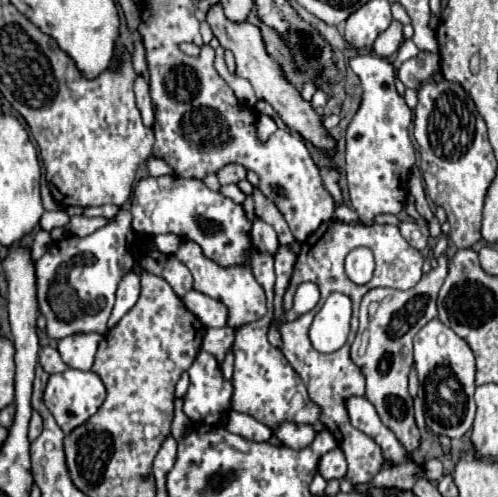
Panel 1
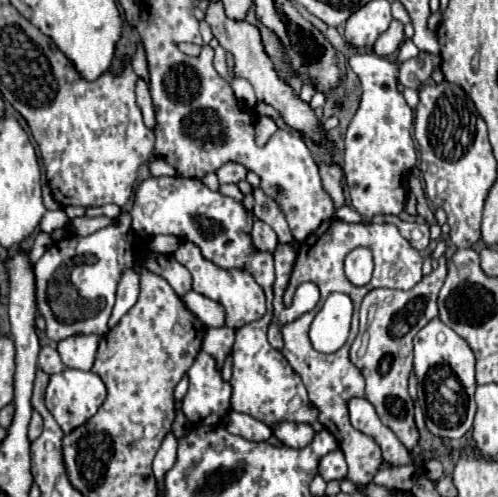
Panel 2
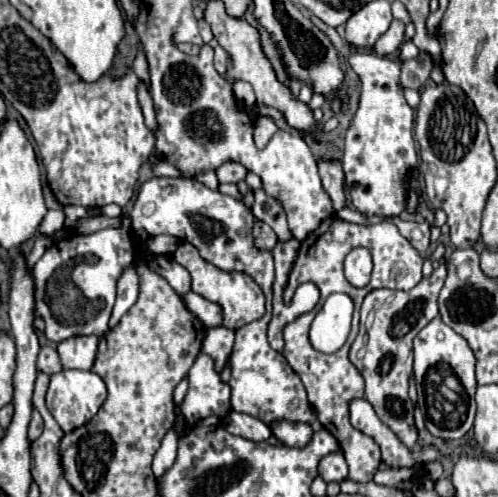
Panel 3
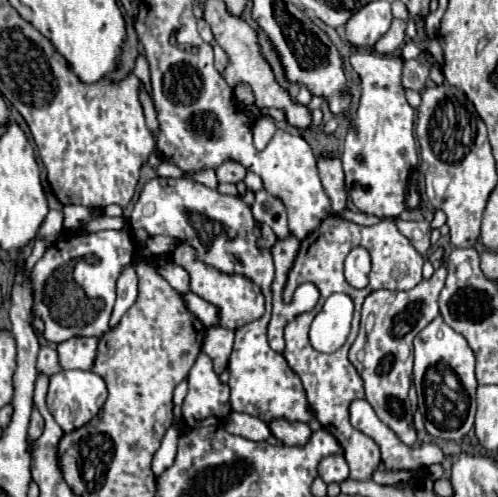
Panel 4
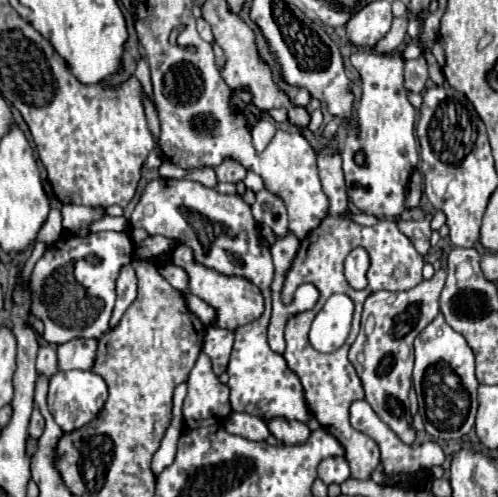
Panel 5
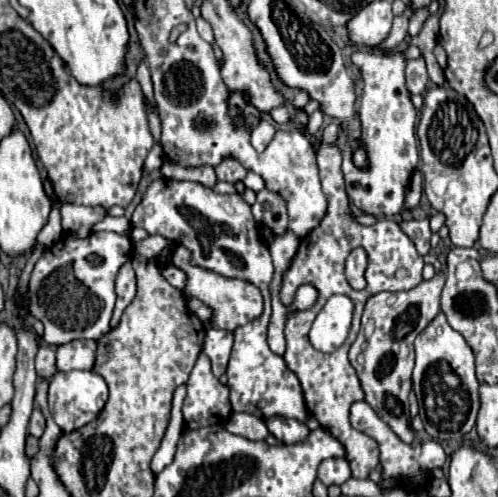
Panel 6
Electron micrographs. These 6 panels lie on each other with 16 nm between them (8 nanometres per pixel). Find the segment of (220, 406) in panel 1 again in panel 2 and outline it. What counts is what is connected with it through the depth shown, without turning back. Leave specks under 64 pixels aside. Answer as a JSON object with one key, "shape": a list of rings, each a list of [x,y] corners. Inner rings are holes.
{"shape":[[[200,352],[188,370],[190,388],[182,402],[182,412],[190,426],[216,426],[226,420],[232,388],[220,378],[216,362],[206,352]]]}

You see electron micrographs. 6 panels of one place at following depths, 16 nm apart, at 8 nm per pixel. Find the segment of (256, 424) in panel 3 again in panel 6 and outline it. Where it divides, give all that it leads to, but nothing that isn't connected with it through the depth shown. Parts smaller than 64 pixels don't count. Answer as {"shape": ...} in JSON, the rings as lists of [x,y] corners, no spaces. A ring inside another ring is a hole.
{"shape":[[[232,414],[226,422],[226,430],[248,440],[264,440],[268,436],[268,428],[262,418],[254,414]]]}

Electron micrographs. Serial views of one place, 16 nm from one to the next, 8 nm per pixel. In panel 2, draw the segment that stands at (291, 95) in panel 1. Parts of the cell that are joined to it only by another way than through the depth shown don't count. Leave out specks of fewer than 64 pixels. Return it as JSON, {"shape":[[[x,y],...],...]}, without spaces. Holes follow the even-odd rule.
{"shape":[[[210,2],[208,4],[208,10],[206,10],[206,22],[210,24],[212,28],[212,34],[214,38],[220,42],[220,46],[230,52],[234,56],[234,68],[230,70],[230,76],[234,78],[244,78],[252,84],[254,92],[256,92],[256,98],[258,102],[264,102],[272,108],[276,108],[284,122],[302,132],[304,136],[310,136],[314,142],[320,142],[320,134],[322,134],[322,128],[320,128],[320,122],[316,120],[314,116],[314,110],[306,104],[306,102],[300,102],[298,96],[294,96],[292,88],[284,82],[278,80],[278,74],[274,70],[274,64],[270,62],[270,58],[264,54],[264,48],[262,48],[262,42],[260,42],[260,32],[256,26],[248,24],[246,20],[232,20],[228,16],[224,16],[224,4],[220,2]]]}

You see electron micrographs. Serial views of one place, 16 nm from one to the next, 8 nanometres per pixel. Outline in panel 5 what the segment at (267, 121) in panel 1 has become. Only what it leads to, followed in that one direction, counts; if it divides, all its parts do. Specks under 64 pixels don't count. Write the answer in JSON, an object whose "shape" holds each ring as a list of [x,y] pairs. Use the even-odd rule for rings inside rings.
{"shape":[[[260,120],[260,122],[252,128],[252,144],[254,144],[254,148],[256,148],[258,152],[262,152],[262,150],[268,146],[268,142],[272,140],[274,132],[276,132],[276,126],[274,126],[274,124],[270,124],[268,120]]]}

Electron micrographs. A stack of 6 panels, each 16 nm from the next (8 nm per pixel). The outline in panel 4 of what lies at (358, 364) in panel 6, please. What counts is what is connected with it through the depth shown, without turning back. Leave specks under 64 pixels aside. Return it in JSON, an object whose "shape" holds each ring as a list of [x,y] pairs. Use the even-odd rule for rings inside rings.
{"shape":[[[438,268],[430,280],[422,280],[418,286],[406,292],[392,292],[392,290],[378,290],[372,292],[362,306],[362,324],[356,342],[350,348],[350,362],[358,370],[360,378],[364,380],[366,400],[378,414],[378,418],[390,426],[396,436],[412,446],[416,442],[416,430],[412,424],[410,412],[410,380],[412,380],[412,362],[414,350],[412,340],[418,332],[430,324],[438,316],[438,296],[444,288],[446,268]],[[372,318],[372,328],[364,336],[366,322]]]}

